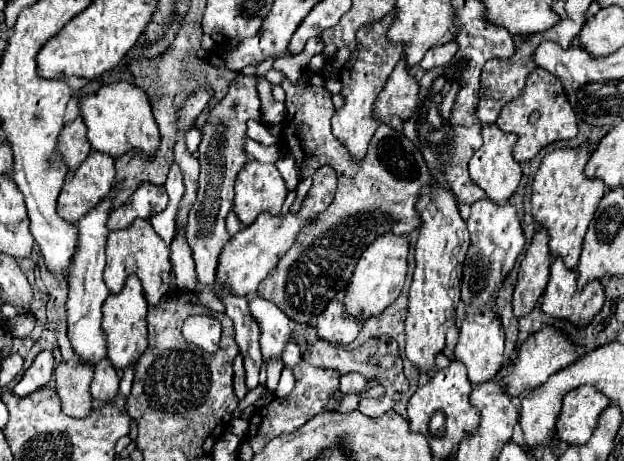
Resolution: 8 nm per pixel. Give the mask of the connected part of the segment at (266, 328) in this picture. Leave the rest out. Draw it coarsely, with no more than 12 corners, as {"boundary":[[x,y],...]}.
{"boundary":[[250,298],[252,316],[260,322],[266,385],[266,360],[280,356],[292,338],[290,318],[262,298]]}

